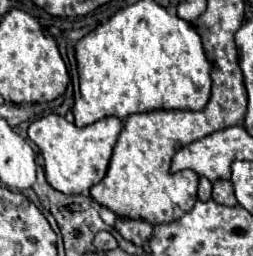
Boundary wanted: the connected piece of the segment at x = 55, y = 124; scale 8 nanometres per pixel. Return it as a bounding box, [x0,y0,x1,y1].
[28,115,122,193]

